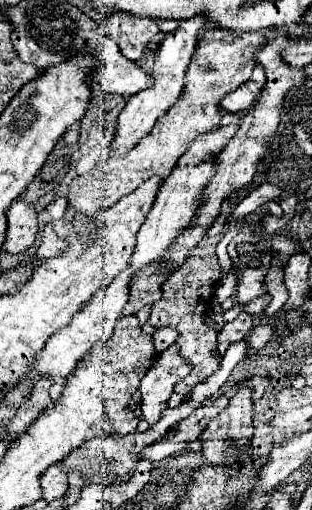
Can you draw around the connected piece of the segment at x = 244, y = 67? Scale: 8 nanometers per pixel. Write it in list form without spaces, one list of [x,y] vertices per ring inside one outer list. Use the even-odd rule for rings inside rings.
[[[213,28],[205,30],[195,60],[189,64],[189,78],[185,96],[181,102],[169,108],[169,112],[157,120],[153,130],[137,144],[129,154],[125,156],[113,156],[107,162],[99,162],[93,170],[89,170],[83,176],[77,176],[67,190],[69,198],[69,214],[81,212],[81,214],[97,214],[103,206],[115,204],[115,200],[123,198],[125,194],[131,194],[139,184],[143,184],[151,176],[167,178],[171,170],[175,168],[179,156],[189,148],[189,142],[193,138],[201,136],[203,130],[211,130],[221,120],[221,108],[219,100],[233,92],[239,86],[239,80],[243,76],[249,76],[253,72],[253,54],[271,38],[277,36],[277,30],[259,30],[259,32],[243,32],[233,34],[229,30]],[[209,64],[217,64],[215,70],[205,70]]]

